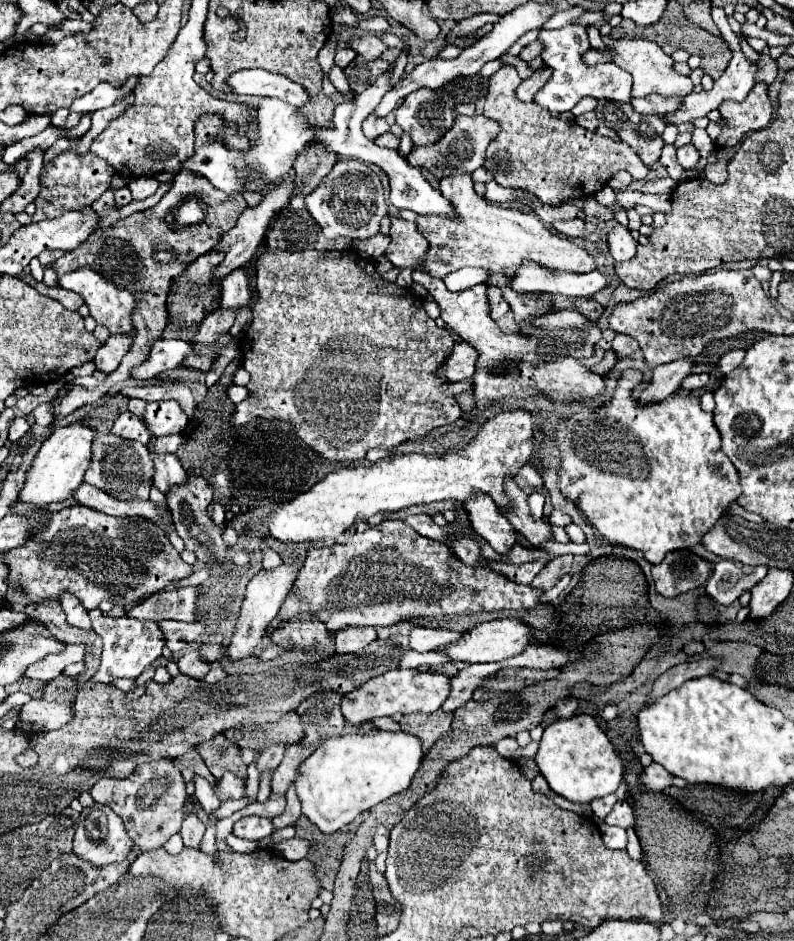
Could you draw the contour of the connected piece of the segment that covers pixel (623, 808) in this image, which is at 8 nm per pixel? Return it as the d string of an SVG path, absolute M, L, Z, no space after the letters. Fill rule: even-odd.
M618 801L618 805L612 809L610 817L604 819L606 825L618 825L622 829L630 829L634 827L634 813L632 807L626 801Z

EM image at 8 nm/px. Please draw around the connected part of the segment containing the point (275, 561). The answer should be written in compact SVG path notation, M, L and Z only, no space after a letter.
M262 543L262 553L264 553L264 561L262 561L262 569L264 571L272 571L272 569L276 569L276 567L280 567L282 565L282 559L280 559L280 555L276 553L276 551L272 551L266 543Z

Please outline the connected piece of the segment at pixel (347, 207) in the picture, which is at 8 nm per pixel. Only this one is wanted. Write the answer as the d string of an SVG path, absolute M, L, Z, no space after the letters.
M338 161L326 181L322 181L322 185L306 197L306 205L314 221L330 239L368 239L378 233L380 221L388 215L380 177L360 161Z

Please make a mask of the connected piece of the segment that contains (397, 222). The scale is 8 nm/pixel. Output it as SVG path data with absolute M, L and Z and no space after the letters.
M400 217L390 219L390 245L386 249L386 259L396 267L418 267L418 257L426 253L424 237L414 229L412 221Z

